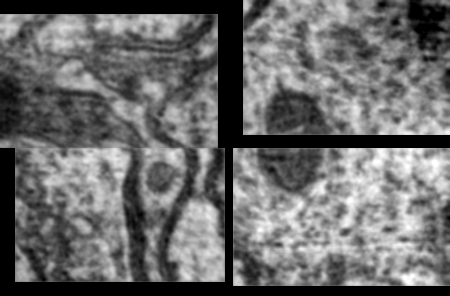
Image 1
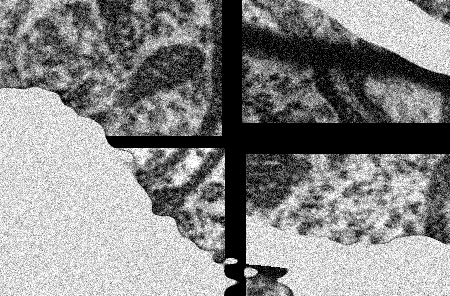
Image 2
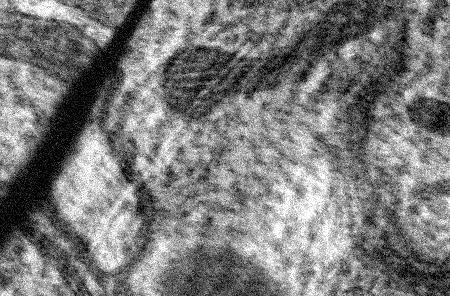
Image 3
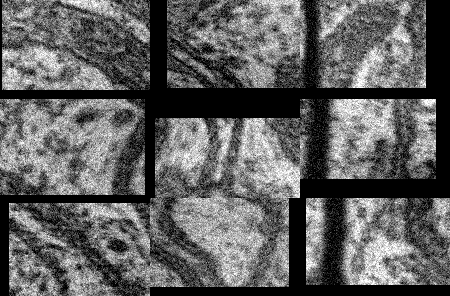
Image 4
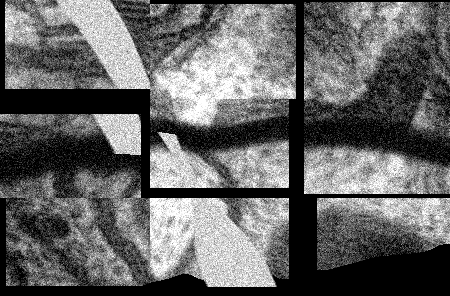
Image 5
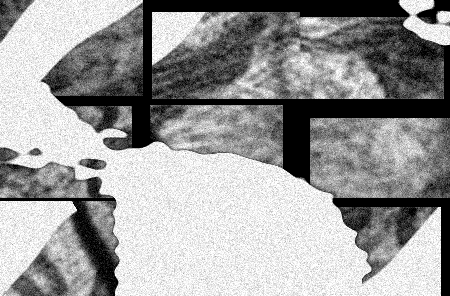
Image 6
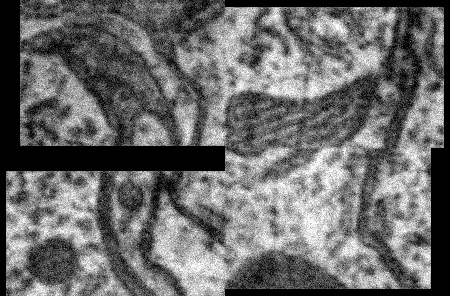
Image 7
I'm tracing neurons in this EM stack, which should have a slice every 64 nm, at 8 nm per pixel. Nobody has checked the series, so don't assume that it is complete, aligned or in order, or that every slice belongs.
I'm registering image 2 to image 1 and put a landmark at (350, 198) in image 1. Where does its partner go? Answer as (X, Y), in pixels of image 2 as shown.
(323, 211)

